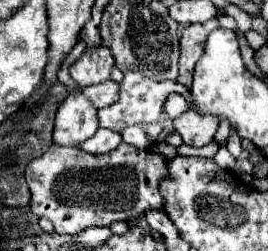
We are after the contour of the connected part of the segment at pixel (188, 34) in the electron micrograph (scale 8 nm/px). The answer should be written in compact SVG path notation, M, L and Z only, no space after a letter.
M209 19L205 23L193 23L183 29L181 35L181 59L179 59L179 77L177 83L189 87L193 77L193 67L199 61L203 49L205 49L205 37L217 29L217 19Z

